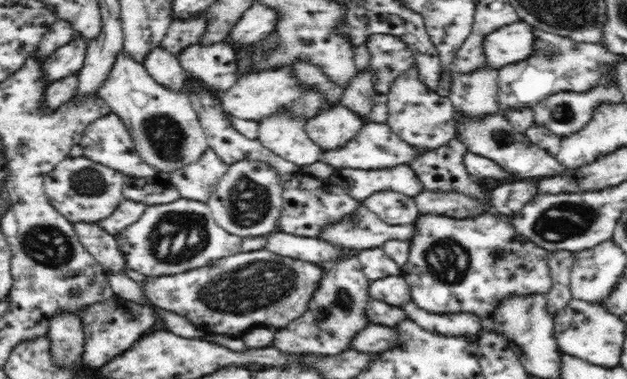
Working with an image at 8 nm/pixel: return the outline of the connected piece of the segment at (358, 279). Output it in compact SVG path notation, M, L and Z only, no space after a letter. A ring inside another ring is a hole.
M349 254L323 266L323 278L308 302L307 310L285 328L274 330L271 346L279 352L295 356L335 356L349 350L351 338L370 322L363 312L367 310L367 286L370 280L363 272L357 255Z

